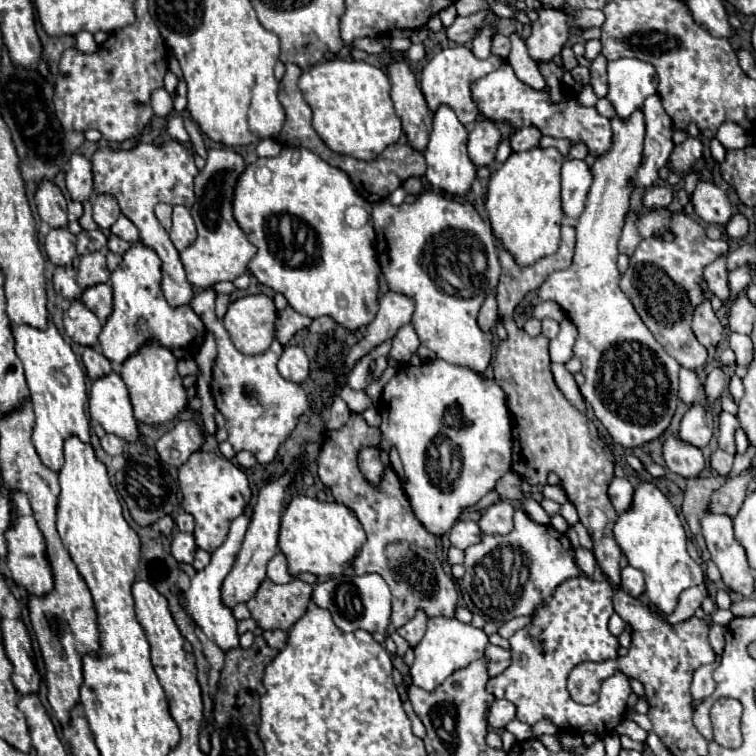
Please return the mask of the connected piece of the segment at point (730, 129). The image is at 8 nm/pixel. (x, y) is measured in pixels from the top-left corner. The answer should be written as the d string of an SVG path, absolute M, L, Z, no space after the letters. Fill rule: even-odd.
M725 121L715 139L719 139L719 143L725 147L725 149L743 149L749 145L749 137L745 133L745 129L741 129L737 123L731 123L731 121Z

